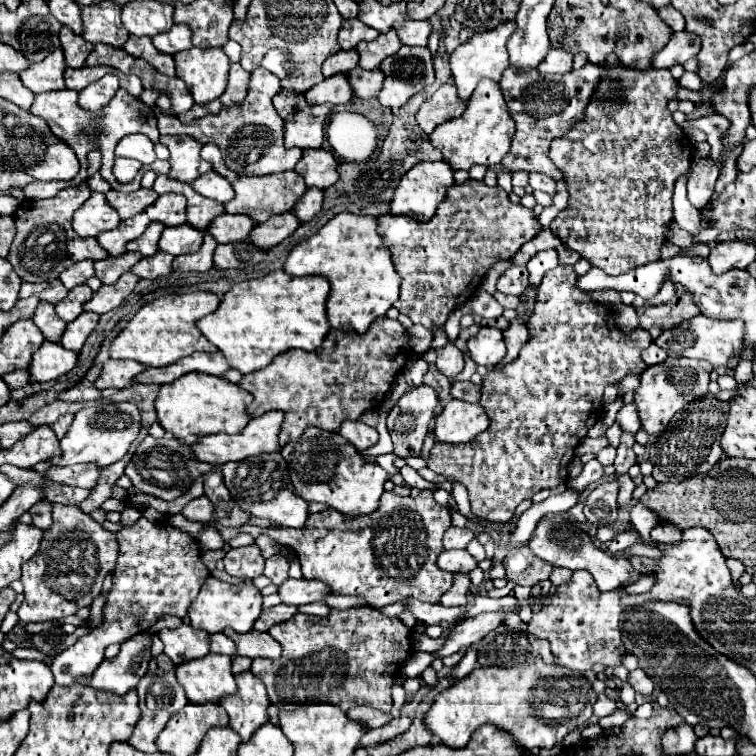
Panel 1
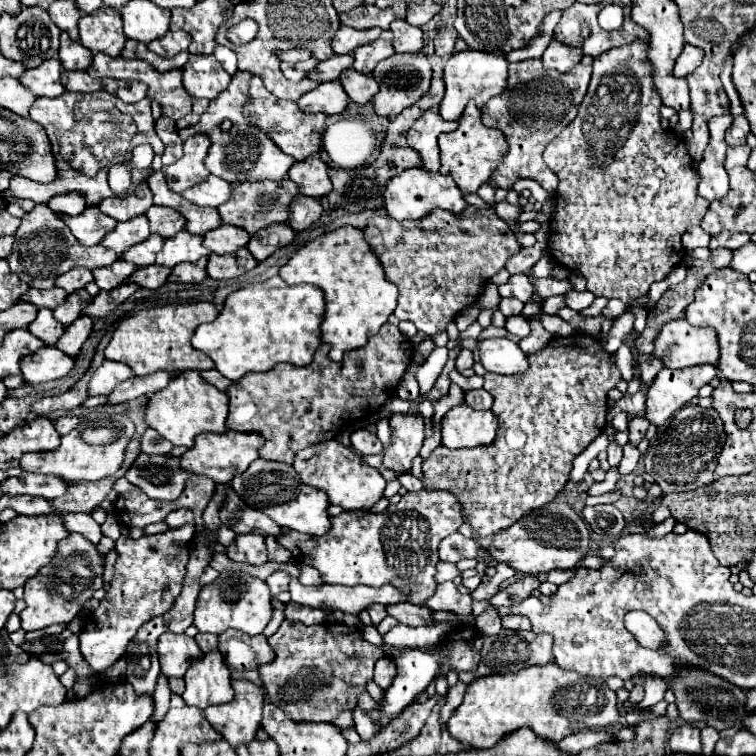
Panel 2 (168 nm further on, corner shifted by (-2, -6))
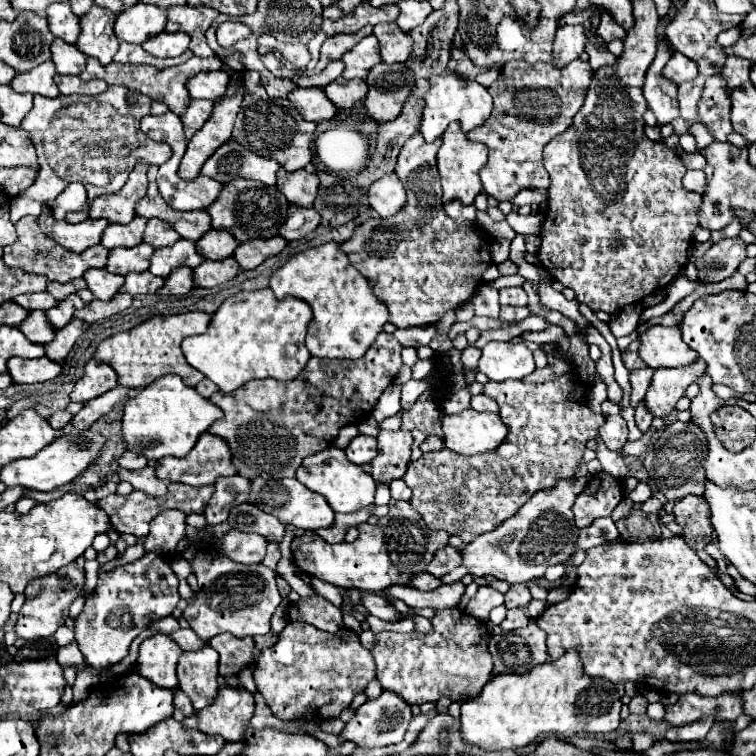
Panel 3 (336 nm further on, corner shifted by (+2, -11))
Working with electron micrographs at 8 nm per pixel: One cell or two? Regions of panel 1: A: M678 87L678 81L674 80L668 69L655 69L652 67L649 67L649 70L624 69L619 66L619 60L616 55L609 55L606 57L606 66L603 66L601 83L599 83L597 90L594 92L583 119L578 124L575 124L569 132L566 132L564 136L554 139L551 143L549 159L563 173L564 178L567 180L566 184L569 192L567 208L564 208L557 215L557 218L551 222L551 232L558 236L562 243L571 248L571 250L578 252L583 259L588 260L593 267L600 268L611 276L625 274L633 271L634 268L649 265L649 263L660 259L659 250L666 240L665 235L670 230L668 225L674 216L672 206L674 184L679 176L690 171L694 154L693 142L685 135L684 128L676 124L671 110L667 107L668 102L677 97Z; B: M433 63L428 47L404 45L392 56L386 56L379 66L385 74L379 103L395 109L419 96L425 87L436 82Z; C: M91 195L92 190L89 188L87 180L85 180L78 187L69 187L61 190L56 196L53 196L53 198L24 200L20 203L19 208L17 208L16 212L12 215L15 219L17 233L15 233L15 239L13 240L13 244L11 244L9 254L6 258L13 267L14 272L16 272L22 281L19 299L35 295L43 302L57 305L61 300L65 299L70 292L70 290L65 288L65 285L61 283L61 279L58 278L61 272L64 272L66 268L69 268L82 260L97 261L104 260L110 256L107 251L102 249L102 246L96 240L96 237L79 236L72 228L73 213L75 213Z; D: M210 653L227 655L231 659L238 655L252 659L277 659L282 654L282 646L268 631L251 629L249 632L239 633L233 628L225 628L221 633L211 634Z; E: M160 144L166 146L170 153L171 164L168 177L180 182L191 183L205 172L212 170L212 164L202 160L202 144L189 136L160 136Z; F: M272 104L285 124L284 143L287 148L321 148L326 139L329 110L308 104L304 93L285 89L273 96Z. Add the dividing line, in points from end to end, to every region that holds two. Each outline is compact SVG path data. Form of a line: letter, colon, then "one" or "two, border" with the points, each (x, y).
A: one
B: one
C: two, border (57, 278), (41, 282), (22, 282)
D: two, border (222, 633), (233, 642), (238, 654)
E: one
F: one

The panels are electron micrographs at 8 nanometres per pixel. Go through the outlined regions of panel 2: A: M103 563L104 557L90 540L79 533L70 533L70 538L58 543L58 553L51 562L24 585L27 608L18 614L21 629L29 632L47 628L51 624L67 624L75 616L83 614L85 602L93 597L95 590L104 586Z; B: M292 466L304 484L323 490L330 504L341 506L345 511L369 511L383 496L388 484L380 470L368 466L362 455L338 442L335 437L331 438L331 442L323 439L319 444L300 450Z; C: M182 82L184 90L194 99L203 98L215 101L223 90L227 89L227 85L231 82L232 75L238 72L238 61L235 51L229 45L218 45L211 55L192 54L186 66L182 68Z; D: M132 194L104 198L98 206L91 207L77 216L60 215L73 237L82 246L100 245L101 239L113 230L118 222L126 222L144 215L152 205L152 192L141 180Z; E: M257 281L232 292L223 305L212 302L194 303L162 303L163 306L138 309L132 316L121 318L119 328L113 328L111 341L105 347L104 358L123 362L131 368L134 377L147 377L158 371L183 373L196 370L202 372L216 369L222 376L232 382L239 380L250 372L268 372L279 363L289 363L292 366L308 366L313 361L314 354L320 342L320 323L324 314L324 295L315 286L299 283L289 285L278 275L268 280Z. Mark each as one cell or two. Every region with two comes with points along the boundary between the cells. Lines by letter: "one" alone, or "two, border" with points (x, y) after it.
A: one
B: one
C: two, border (212, 53), (220, 65), (231, 75)
D: two, border (98, 206), (101, 211), (118, 221)
E: two, border (220, 307), (216, 318), (201, 323), (190, 338), (190, 343), (211, 360), (214, 368)

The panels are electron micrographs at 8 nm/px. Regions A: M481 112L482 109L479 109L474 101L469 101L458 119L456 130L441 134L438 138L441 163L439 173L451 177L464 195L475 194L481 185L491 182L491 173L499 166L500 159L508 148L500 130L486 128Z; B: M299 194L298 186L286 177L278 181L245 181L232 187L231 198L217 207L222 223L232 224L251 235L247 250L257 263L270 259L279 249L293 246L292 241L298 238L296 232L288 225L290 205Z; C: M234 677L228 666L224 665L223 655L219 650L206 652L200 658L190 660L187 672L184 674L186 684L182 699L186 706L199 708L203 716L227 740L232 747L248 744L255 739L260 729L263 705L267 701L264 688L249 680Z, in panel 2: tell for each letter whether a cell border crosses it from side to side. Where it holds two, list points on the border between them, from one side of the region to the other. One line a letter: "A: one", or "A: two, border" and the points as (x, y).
A: one
B: two, border (287, 223), (271, 223), (251, 235)
C: two, border (233, 676), (230, 682), (233, 691), (232, 699), (227, 703), (208, 705), (202, 710)

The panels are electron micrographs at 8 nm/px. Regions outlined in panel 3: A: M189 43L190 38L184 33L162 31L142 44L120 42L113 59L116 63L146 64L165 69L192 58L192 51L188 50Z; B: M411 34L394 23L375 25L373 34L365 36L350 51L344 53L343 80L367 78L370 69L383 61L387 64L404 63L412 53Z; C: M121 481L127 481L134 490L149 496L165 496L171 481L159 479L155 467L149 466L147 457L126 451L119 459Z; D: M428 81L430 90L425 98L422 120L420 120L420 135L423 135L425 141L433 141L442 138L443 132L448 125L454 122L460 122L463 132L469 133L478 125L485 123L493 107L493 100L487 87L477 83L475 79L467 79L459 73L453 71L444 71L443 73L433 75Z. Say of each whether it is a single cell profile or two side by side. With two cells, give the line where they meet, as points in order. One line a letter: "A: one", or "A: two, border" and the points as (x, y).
A: two, border (142, 44), (142, 47), (150, 54), (161, 58), (178, 56), (185, 50), (188, 50)
B: two, border (373, 34), (378, 40), (382, 60)
C: two, border (148, 465), (135, 469), (120, 468)
D: one

